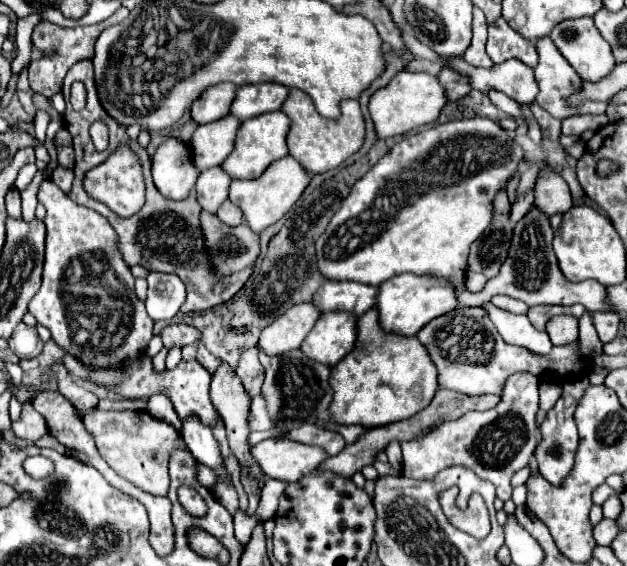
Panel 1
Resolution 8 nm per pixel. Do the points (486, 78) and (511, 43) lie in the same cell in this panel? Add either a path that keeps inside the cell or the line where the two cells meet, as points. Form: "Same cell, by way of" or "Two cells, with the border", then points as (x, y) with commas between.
Two cells, with the border (495, 63), (516, 59), (533, 69)

